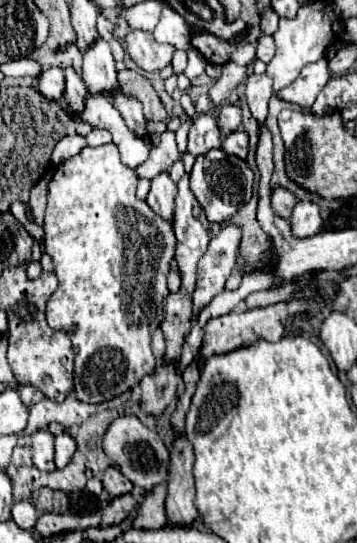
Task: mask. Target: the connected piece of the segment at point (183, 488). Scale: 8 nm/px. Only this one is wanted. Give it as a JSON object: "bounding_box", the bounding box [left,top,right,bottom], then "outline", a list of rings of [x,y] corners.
{"bounding_box":[166,436,198,526],"outline":[[[186,436],[176,438],[170,454],[166,516],[172,526],[190,526],[198,518],[194,506],[194,478],[192,478],[194,452]]]}

